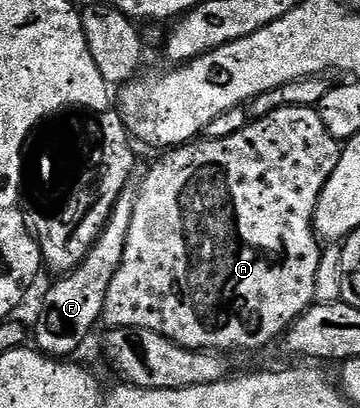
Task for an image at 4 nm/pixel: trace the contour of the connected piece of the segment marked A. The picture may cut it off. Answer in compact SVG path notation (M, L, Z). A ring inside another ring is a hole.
M276 108L262 119L252 120L245 124L242 130L221 140L200 138L187 146L177 146L165 151L161 155L164 157L145 174L144 181L136 188L134 216L130 218L130 232L126 234L126 250L122 254L122 266L118 266L114 282L110 282L110 290L106 290L103 323L108 328L154 330L154 334L162 334L178 342L178 346L199 352L256 352L275 340L277 343L294 321L312 307L315 301L315 279L318 275L322 244L312 223L318 198L330 174L334 174L334 166L338 166L341 151L341 141L335 140L330 130L326 130L316 108Z

